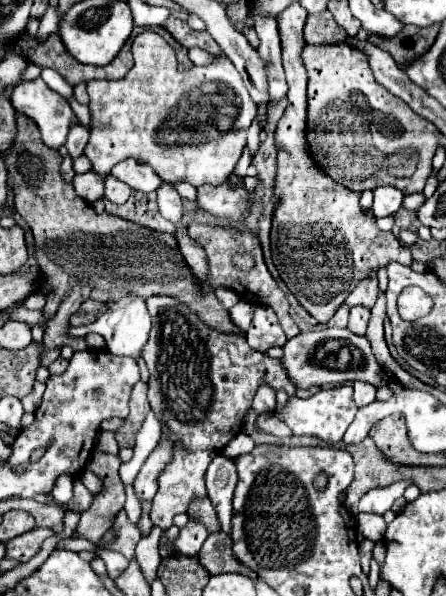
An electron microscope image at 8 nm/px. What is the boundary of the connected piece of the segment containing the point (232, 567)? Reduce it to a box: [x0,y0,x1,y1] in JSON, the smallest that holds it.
[198,532,258,580]

